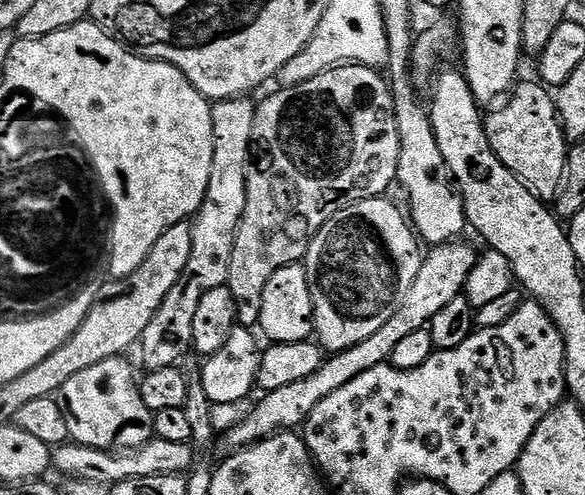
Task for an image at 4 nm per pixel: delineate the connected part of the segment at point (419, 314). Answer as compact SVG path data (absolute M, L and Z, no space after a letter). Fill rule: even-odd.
M462 239L449 241L446 244L435 245L423 256L420 271L416 271L416 279L404 295L404 303L400 303L400 311L376 331L376 335L368 335L364 343L356 343L344 351L327 356L323 360L320 371L312 371L306 379L300 379L300 383L288 383L288 387L280 387L276 391L266 393L259 405L251 408L249 415L230 432L225 434L224 441L234 445L230 447L245 447L255 445L265 437L273 437L274 434L283 431L294 431L305 425L308 415L312 415L312 407L320 403L320 399L328 399L332 391L340 391L344 383L352 383L356 375L364 375L364 371L372 371L372 367L387 364L400 339L412 335L412 331L420 331L429 326L437 313L452 299L463 296L468 275L472 275L472 267L476 260L476 252L470 245L465 245Z

